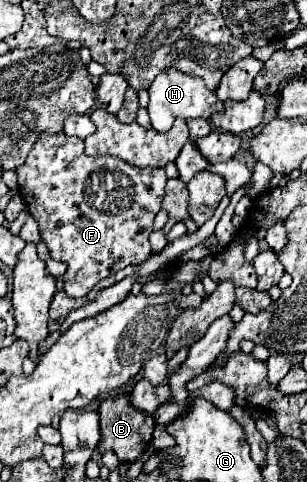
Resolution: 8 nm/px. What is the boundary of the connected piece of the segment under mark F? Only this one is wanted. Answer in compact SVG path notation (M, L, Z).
M43 133L33 145L27 161L17 169L17 177L23 201L37 219L41 239L47 243L51 257L67 265L65 293L69 297L85 297L101 279L127 265L139 265L151 255L149 235L153 231L153 219L159 213L163 201L163 189L167 181L165 169L137 169L111 155L89 157L85 155L83 141L79 137Z

